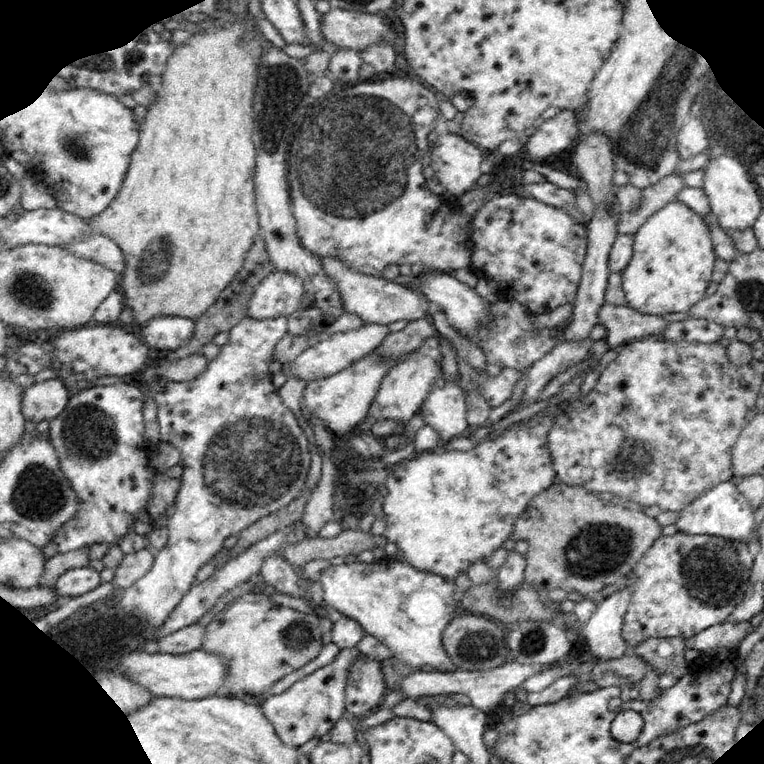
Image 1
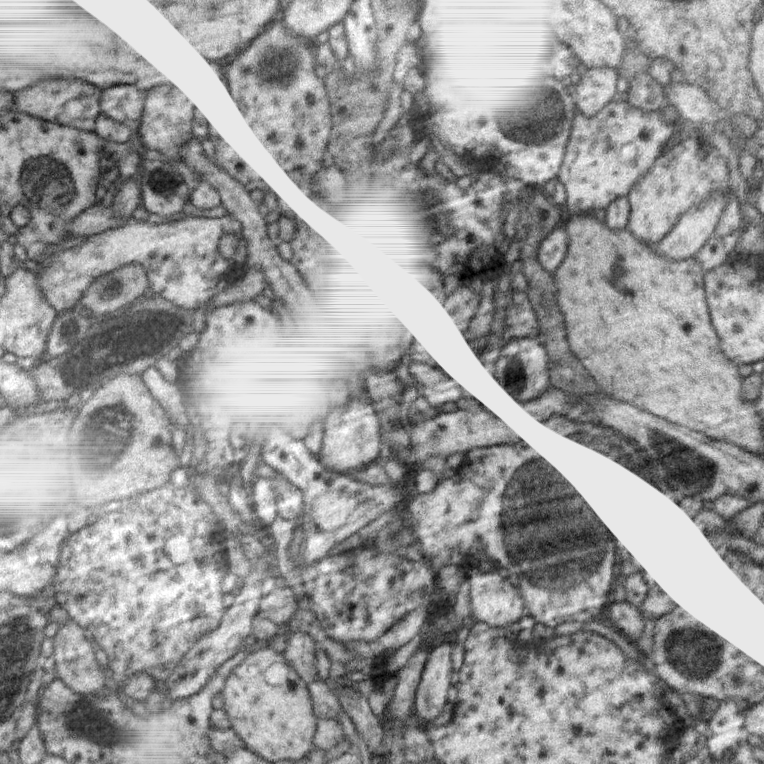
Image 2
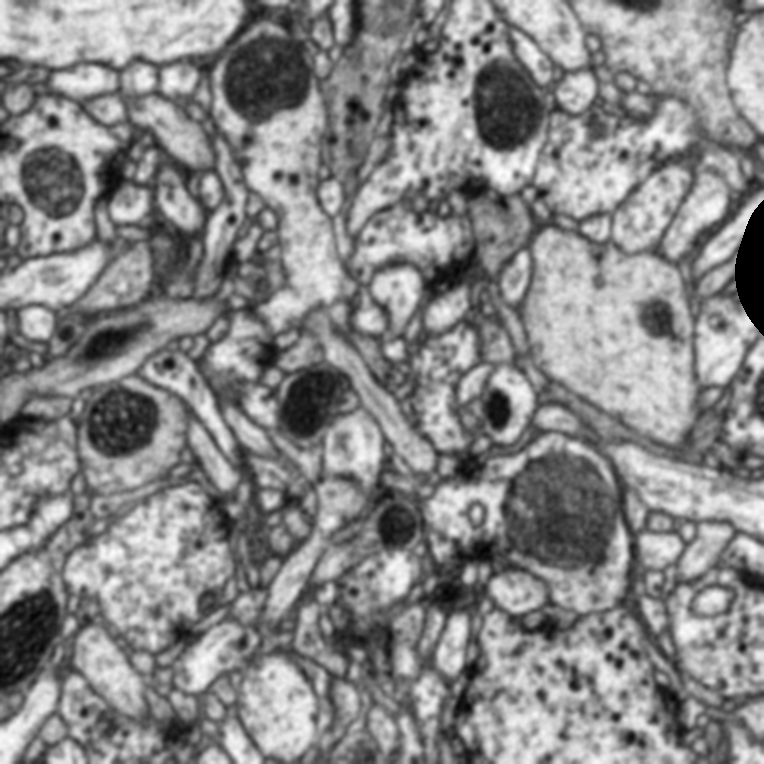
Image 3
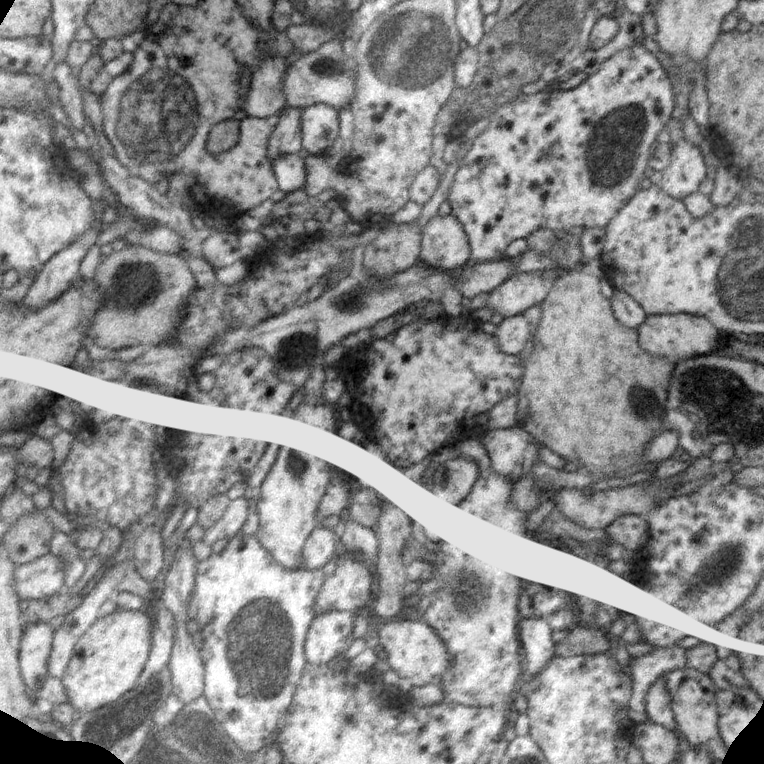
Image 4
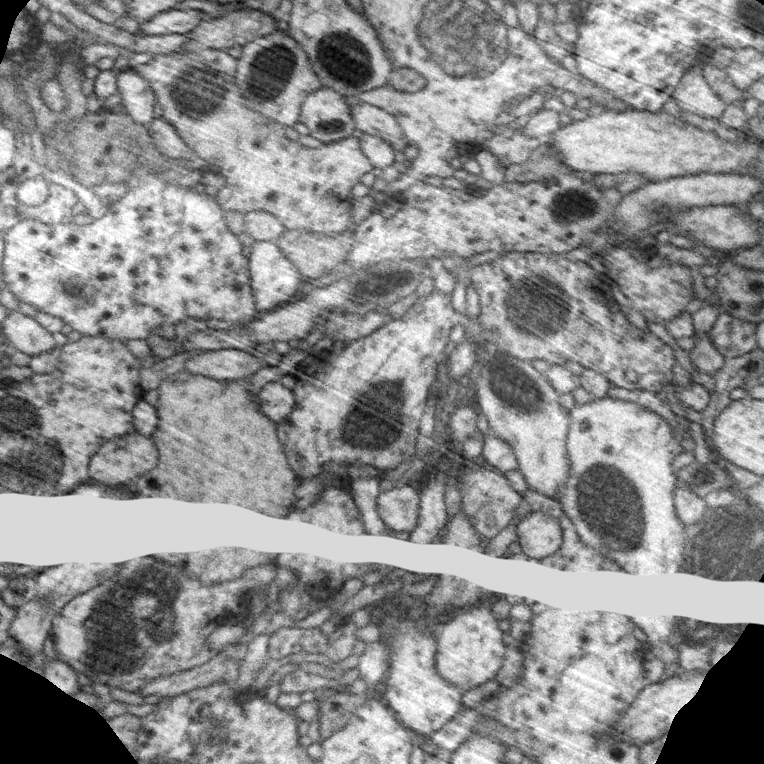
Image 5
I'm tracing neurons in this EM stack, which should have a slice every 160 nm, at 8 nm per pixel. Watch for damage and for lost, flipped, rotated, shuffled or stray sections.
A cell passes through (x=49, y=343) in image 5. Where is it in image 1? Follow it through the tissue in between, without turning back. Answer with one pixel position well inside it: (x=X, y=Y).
(x=41, y=401)

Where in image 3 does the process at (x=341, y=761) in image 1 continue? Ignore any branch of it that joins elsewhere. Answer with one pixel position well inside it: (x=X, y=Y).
(x=141, y=79)

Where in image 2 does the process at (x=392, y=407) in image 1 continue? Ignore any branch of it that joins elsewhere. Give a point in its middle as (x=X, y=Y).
(x=351, y=441)

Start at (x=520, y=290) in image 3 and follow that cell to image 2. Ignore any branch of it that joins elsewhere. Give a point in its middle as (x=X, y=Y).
(x=553, y=250)

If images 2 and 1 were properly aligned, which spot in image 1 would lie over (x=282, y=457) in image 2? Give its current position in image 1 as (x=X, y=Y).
(x=485, y=408)

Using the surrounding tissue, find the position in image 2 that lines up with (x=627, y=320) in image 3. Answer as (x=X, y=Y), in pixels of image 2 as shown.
(x=636, y=310)

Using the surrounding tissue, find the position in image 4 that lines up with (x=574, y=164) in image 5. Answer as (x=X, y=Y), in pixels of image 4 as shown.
(x=123, y=297)

